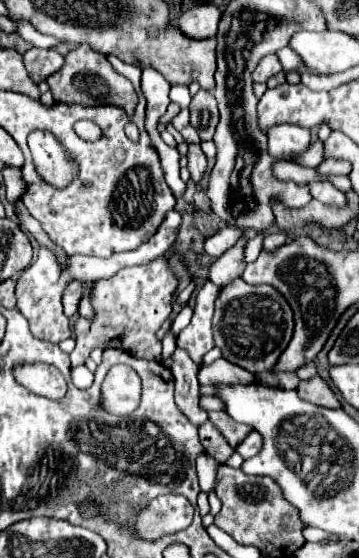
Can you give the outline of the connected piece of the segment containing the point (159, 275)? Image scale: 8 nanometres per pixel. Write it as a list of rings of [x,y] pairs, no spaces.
[[[157,258],[145,266],[129,266],[119,270],[107,280],[97,280],[93,286],[93,308],[95,318],[79,318],[75,322],[77,346],[69,354],[71,366],[79,366],[89,358],[93,348],[119,348],[145,360],[161,360],[161,342],[155,332],[169,318],[173,296],[177,288],[177,278],[169,270],[167,258]]]

